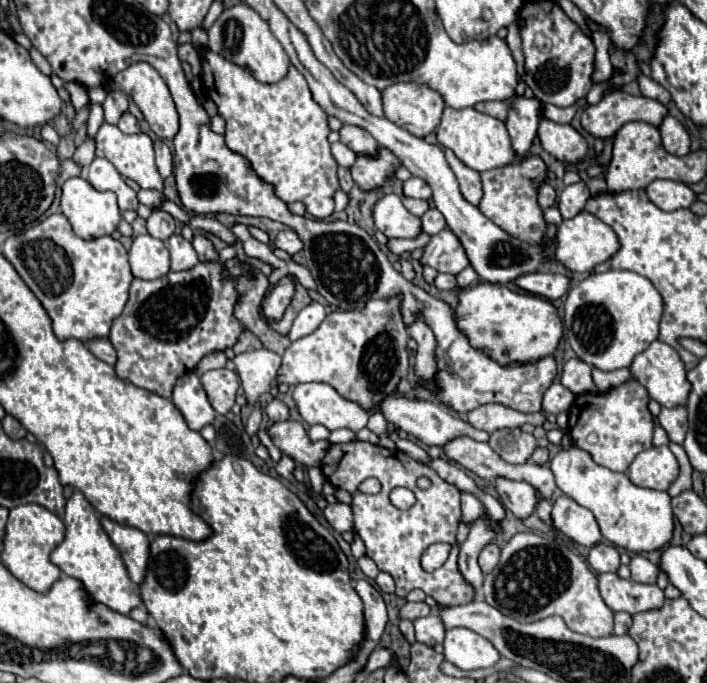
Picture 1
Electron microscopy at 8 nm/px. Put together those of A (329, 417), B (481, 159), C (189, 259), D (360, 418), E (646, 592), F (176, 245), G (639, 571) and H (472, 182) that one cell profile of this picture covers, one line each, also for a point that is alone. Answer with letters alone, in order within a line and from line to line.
A D
B
C F
E
G
H

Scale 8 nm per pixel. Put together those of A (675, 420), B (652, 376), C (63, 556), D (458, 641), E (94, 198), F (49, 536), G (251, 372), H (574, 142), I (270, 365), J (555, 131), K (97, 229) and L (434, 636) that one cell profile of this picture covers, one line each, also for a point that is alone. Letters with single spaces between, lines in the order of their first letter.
A
B
C
D
E K
F
G I
H J
L

